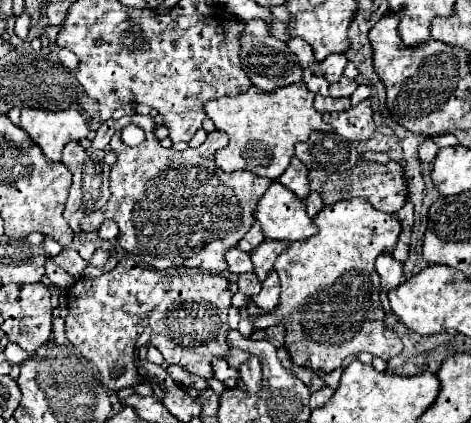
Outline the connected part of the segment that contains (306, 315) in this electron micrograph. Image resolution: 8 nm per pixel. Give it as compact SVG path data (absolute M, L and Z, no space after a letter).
M362 197L338 201L334 205L326 205L316 217L314 223L318 227L318 235L310 237L308 241L290 243L288 249L276 259L276 273L280 275L280 309L272 311L270 315L288 317L294 323L294 329L288 329L286 335L286 349L294 359L294 365L308 367L316 373L330 373L342 367L342 361L348 355L358 355L362 351L372 353L374 357L392 359L402 353L404 345L400 337L384 323L386 315L380 303L380 279L376 277L374 261L380 253L392 253L402 225L398 215L388 215L374 209Z

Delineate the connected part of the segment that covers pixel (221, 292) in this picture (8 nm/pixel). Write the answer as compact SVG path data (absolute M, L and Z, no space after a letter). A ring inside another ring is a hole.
M126 257L118 263L118 267L110 273L104 273L96 279L78 279L66 289L68 299L68 315L66 315L66 337L68 341L80 349L80 353L90 359L100 375L100 380L110 391L120 391L132 387L141 379L135 364L136 335L142 335L144 329L150 329L150 345L154 345L166 363L178 363L192 375L200 375L204 379L212 379L212 361L226 359L230 345L226 337L230 333L228 327L228 309L232 303L232 293L228 289L230 281L220 275L210 273L180 273L180 275L164 275L162 271L140 267L134 259ZM115 365L123 367L118 379L112 379L111 369Z

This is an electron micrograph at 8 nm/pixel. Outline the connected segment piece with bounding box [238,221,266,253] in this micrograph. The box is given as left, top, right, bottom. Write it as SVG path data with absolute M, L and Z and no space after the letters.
M256 221L254 225L252 225L252 229L244 235L244 239L240 241L240 245L238 245L238 249L242 249L242 251L252 251L252 249L256 249L260 243L264 243L264 233L262 233L262 227L260 227L260 223Z

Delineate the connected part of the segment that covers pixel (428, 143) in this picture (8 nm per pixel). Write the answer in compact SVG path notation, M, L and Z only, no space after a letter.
M426 139L426 141L420 145L420 151L418 151L420 161L424 161L424 163L432 163L432 161L436 159L436 153L438 153L438 151L440 151L438 145L436 145L432 139Z

